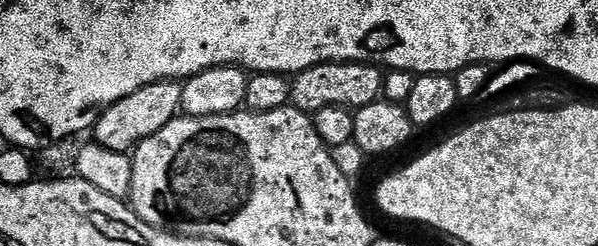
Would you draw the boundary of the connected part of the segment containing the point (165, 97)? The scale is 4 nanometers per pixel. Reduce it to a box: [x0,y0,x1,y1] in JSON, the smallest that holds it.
[92,80,182,154]

